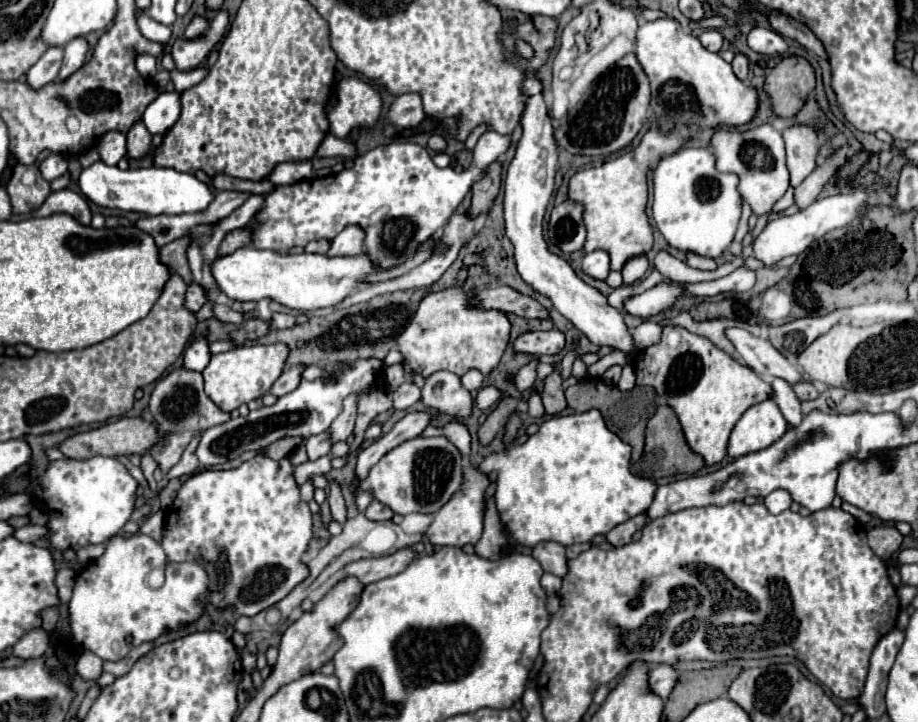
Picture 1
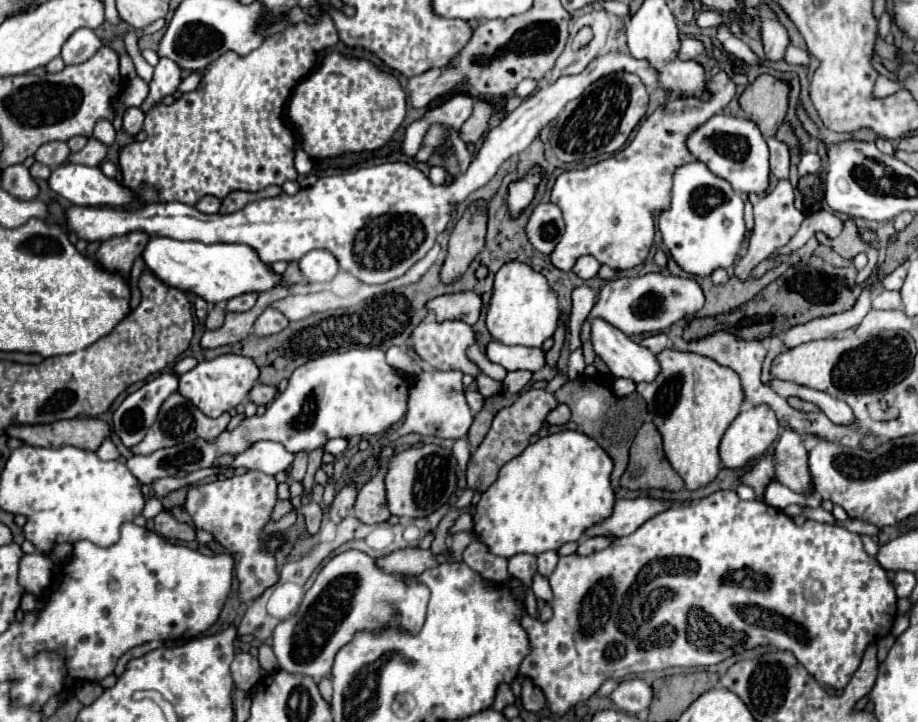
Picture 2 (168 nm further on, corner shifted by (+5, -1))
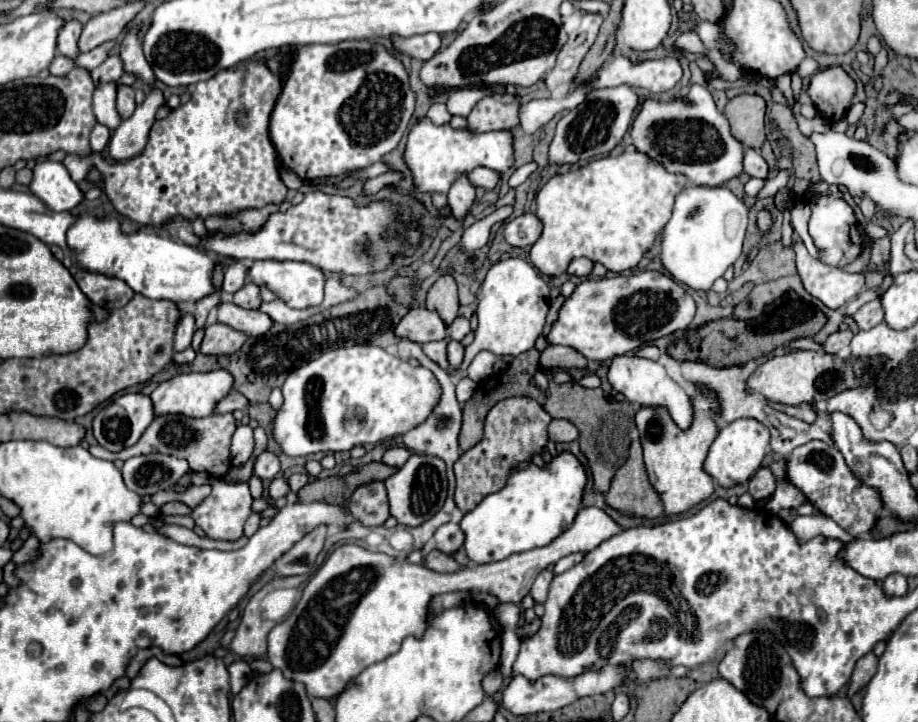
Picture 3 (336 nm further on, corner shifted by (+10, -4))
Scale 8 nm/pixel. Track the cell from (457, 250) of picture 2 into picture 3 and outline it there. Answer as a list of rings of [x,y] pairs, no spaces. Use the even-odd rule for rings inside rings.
[[[440,276],[438,282],[428,290],[426,308],[438,312],[442,322],[450,326],[458,316],[458,292],[452,276]]]

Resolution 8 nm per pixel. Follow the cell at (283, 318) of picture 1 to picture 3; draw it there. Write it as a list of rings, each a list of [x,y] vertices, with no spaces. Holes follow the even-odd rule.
[[[222,302],[218,308],[218,322],[240,330],[248,336],[262,336],[272,326],[272,320],[260,310],[246,310],[232,302]]]

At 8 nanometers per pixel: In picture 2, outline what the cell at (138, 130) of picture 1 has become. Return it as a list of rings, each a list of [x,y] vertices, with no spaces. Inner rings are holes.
[[[139,107],[127,109],[123,113],[123,129],[125,129],[125,133],[129,133],[131,137],[137,135],[143,129],[143,119],[145,119],[145,113]]]

